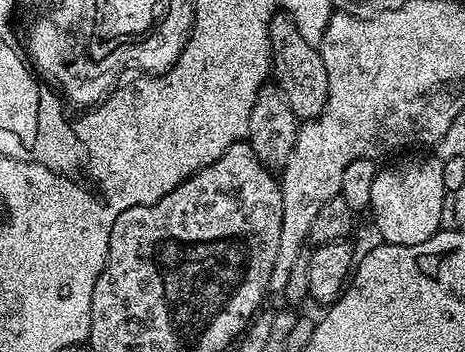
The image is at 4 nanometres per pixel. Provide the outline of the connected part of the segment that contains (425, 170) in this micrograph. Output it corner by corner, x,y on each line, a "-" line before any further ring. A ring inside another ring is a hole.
435,155
420,157
417,161
404,161
401,165
381,168
370,190
371,220
378,227
381,238
390,245
413,245
426,243
440,232
444,217
443,165

